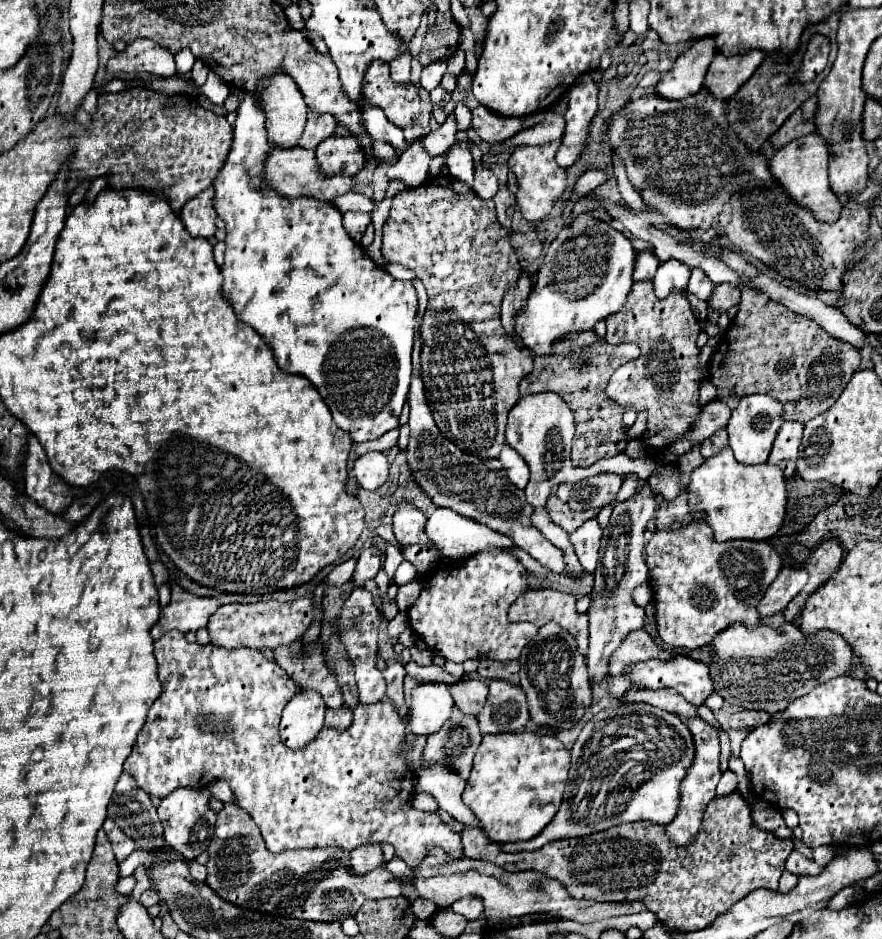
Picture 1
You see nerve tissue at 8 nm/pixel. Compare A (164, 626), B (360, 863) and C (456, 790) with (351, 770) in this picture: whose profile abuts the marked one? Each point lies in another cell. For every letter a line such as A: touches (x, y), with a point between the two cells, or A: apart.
A: touches (168, 631)
B: touches (364, 844)
C: touches (413, 780)

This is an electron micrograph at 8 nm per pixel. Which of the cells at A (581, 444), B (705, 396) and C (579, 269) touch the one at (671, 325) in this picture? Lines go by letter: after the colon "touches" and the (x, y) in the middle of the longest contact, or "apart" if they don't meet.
A: touches (619, 367)
B: touches (699, 393)
C: touches (623, 304)

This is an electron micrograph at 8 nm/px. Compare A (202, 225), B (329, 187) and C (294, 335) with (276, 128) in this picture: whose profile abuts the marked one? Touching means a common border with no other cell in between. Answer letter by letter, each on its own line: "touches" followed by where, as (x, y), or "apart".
A: apart
B: touches (286, 147)
C: touches (264, 119)

